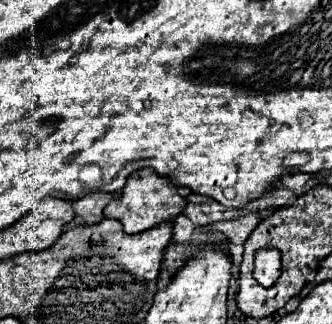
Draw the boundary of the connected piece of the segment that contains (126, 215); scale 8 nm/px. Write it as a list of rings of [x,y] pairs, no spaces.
[[[141,168],[133,176],[129,176],[121,198],[113,200],[105,208],[107,218],[115,218],[123,224],[125,234],[137,234],[149,230],[161,222],[173,222],[185,208],[185,198],[177,192],[177,186],[165,176],[159,176],[153,168]]]

